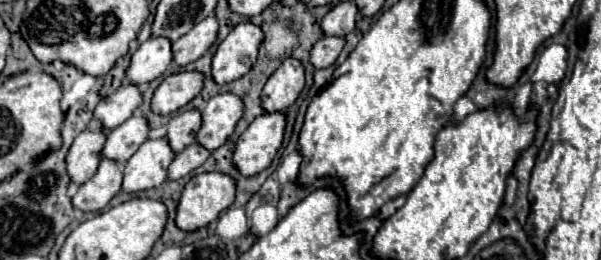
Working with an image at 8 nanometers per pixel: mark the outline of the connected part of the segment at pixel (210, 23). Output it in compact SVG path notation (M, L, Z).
M214 16L204 18L204 22L198 22L188 34L184 34L172 44L172 60L178 66L186 66L198 60L216 42L216 36L218 20Z

